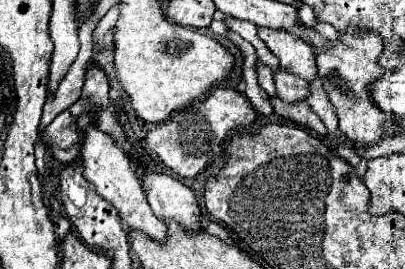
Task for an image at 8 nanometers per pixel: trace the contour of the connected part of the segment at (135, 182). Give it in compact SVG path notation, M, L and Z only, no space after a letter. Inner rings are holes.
M81 116L79 126L85 130L85 142L83 142L83 150L81 150L85 180L89 180L95 186L95 190L101 198L105 198L107 202L111 202L117 208L121 220L127 222L129 230L147 232L147 236L151 240L157 240L157 244L165 244L167 226L157 216L153 216L153 210L149 208L149 202L145 196L145 188L141 188L139 176L131 170L129 156L107 134L93 128L89 116Z

